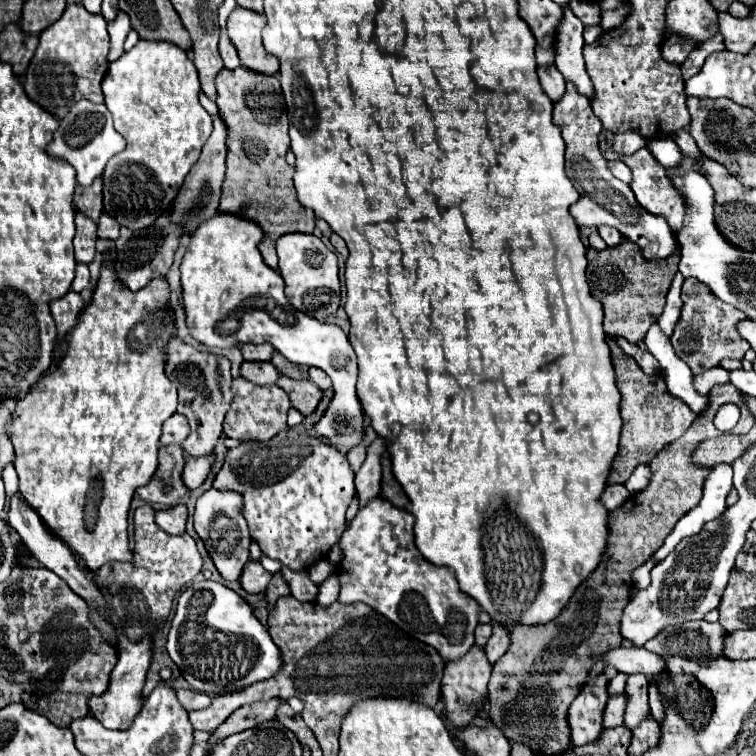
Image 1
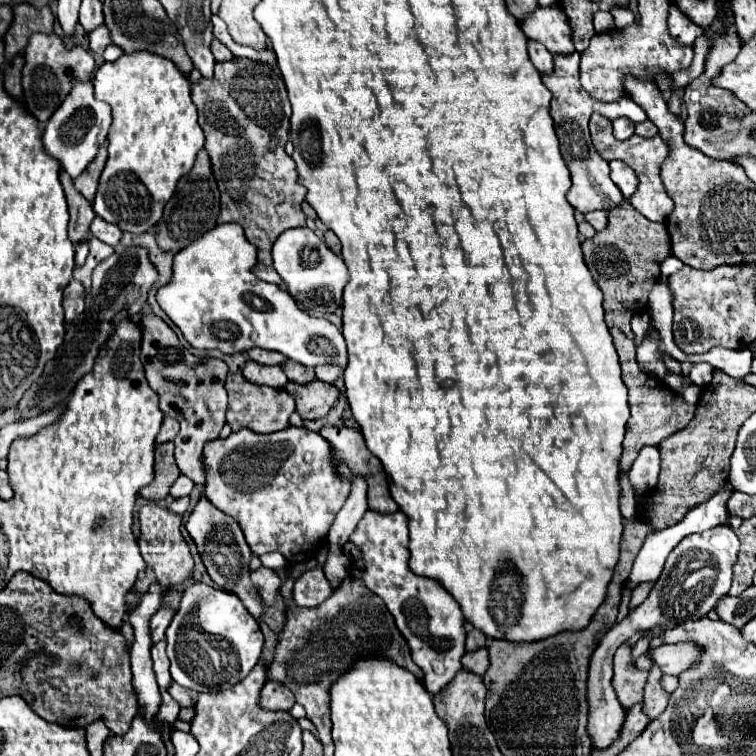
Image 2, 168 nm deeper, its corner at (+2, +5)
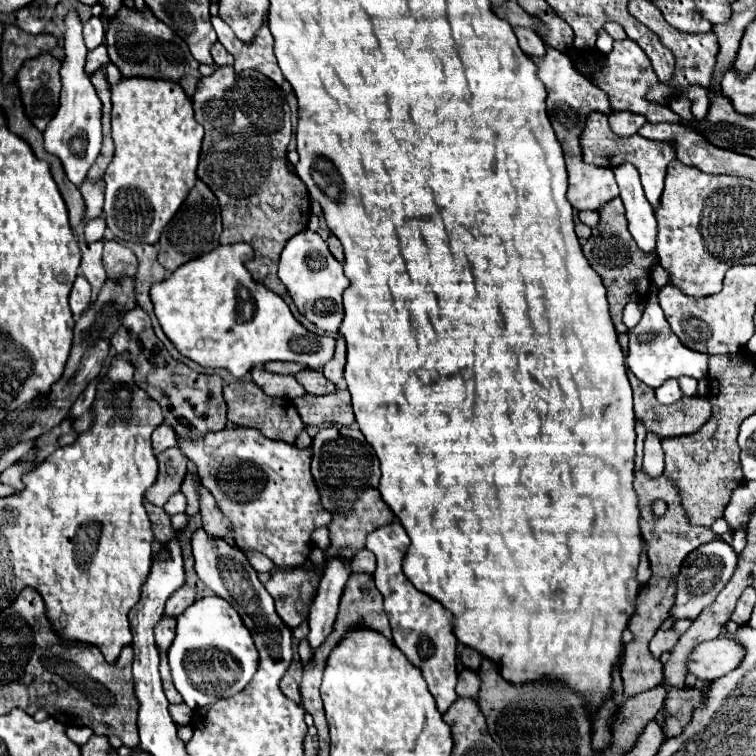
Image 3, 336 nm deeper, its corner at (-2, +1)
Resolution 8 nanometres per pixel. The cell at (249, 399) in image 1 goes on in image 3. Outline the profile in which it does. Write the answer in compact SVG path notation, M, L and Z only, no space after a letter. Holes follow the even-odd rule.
M236 381L236 383L226 385L224 399L228 405L228 421L232 421L234 425L240 425L240 427L254 427L268 439L280 439L286 443L294 443L300 429L304 429L304 423L292 401L266 395L254 381L248 381L248 383Z

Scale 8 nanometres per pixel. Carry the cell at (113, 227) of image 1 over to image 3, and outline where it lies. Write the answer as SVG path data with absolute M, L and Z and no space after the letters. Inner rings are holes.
M102 239L104 241L104 267L106 267L106 275L110 279L120 279L120 277L126 277L126 275L136 275L136 255L112 241L112 239Z

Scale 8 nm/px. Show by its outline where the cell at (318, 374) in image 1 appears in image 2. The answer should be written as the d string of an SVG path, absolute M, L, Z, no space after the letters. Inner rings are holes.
M318 365L316 367L316 377L324 383L334 383L342 375L338 365Z

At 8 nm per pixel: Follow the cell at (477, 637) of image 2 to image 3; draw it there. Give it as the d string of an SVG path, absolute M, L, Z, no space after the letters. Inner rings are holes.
M460 647L460 659L464 667L470 667L470 669L478 669L482 663L482 655L472 647Z

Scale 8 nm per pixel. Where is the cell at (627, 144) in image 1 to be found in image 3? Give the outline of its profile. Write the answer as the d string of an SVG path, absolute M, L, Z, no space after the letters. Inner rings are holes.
M614 111L614 113L608 115L608 119L610 119L612 131L620 137L634 135L646 123L646 119L642 115L630 113L630 111Z

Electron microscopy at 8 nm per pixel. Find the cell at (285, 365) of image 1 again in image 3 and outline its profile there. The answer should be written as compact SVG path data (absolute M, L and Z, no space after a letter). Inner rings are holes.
M302 369L300 373L294 375L298 383L302 383L302 387L306 389L306 393L312 393L312 395L328 395L328 393L334 393L336 391L336 385L330 383L322 371L314 371L314 369Z

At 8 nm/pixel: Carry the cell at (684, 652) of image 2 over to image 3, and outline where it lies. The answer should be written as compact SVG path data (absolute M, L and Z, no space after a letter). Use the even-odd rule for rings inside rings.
M718 637L692 649L688 673L692 673L698 681L714 681L738 667L742 657L744 649L738 643L734 643L730 637Z

